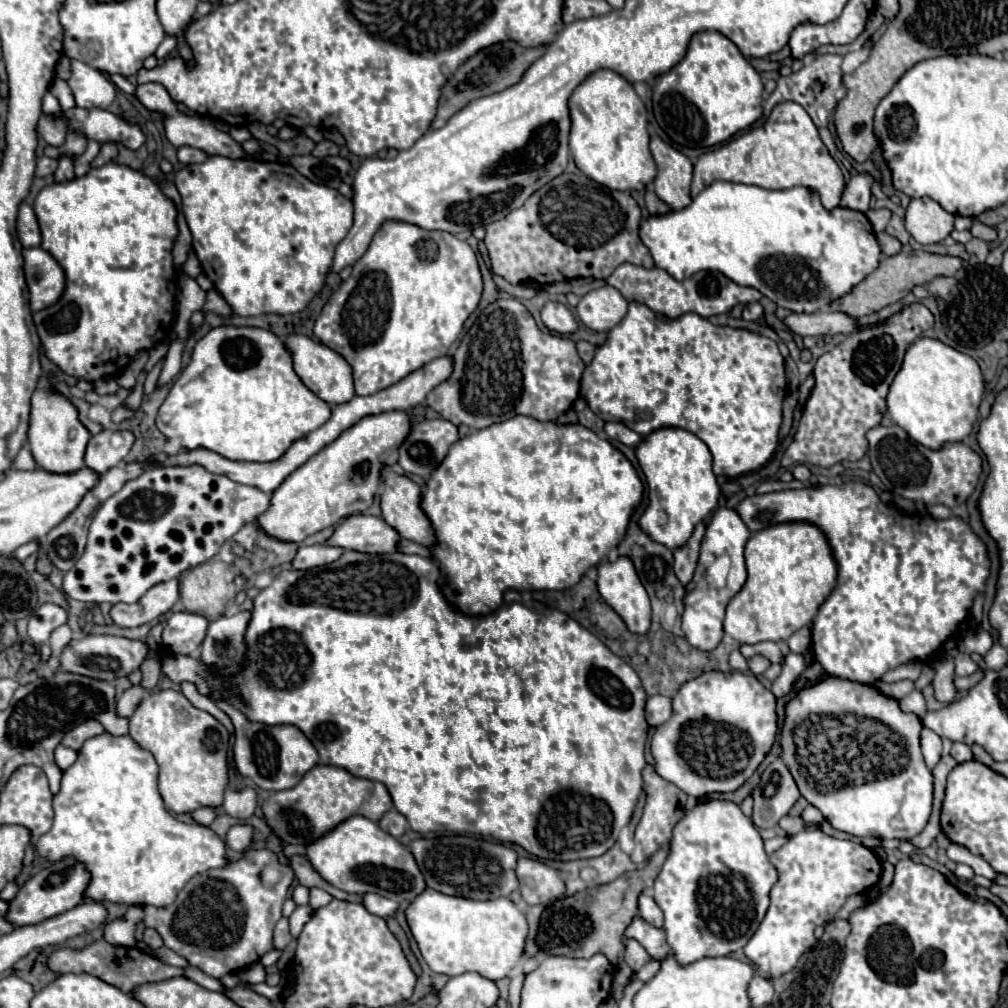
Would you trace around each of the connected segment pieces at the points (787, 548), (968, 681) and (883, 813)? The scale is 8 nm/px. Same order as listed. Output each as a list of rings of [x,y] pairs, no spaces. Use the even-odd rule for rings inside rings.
[[[776,524],[774,528],[766,528],[760,530],[756,534],[752,534],[752,538],[746,544],[746,568],[748,568],[748,580],[742,586],[742,590],[728,602],[726,606],[726,618],[724,618],[724,632],[734,638],[738,644],[758,644],[764,640],[788,640],[796,630],[800,630],[802,626],[808,626],[810,620],[814,618],[814,612],[818,610],[818,604],[822,604],[822,600],[826,600],[826,596],[830,594],[830,588],[834,588],[834,560],[830,560],[830,544],[826,544],[826,536],[822,536],[822,532],[818,532],[818,528],[814,528],[812,524]]]
[[[976,672],[974,676],[968,676],[968,678],[955,677],[954,686],[956,686],[958,692],[966,692],[968,688],[972,688],[980,678],[982,678],[982,672]]]
[[[830,676],[818,688],[798,692],[786,704],[782,728],[782,758],[790,768],[800,794],[816,806],[826,820],[852,836],[912,840],[924,830],[932,812],[932,772],[926,768],[920,752],[922,722],[902,712],[894,698],[882,696],[876,688]]]

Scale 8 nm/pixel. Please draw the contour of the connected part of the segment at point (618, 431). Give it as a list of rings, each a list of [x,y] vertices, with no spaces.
[[[608,422],[608,424],[604,426],[604,430],[606,430],[608,438],[618,440],[618,442],[622,442],[622,444],[630,446],[630,448],[636,448],[636,446],[644,440],[640,434],[636,434],[634,430],[626,428],[622,422]]]

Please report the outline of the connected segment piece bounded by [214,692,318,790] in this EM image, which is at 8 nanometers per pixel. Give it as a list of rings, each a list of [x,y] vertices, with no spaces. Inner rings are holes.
[[[214,694],[218,708],[222,708],[234,722],[236,728],[236,742],[234,742],[234,762],[242,776],[250,778],[258,788],[262,790],[282,790],[282,788],[294,788],[302,780],[302,776],[318,764],[318,752],[306,740],[306,736],[294,728],[294,726],[264,726],[260,722],[250,722],[238,712],[234,706],[226,704]]]

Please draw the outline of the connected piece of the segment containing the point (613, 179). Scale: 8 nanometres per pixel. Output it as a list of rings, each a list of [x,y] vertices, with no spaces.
[[[614,70],[590,74],[570,98],[570,116],[570,152],[586,176],[610,190],[644,190],[654,180],[656,164],[648,148],[648,114],[628,80]]]

